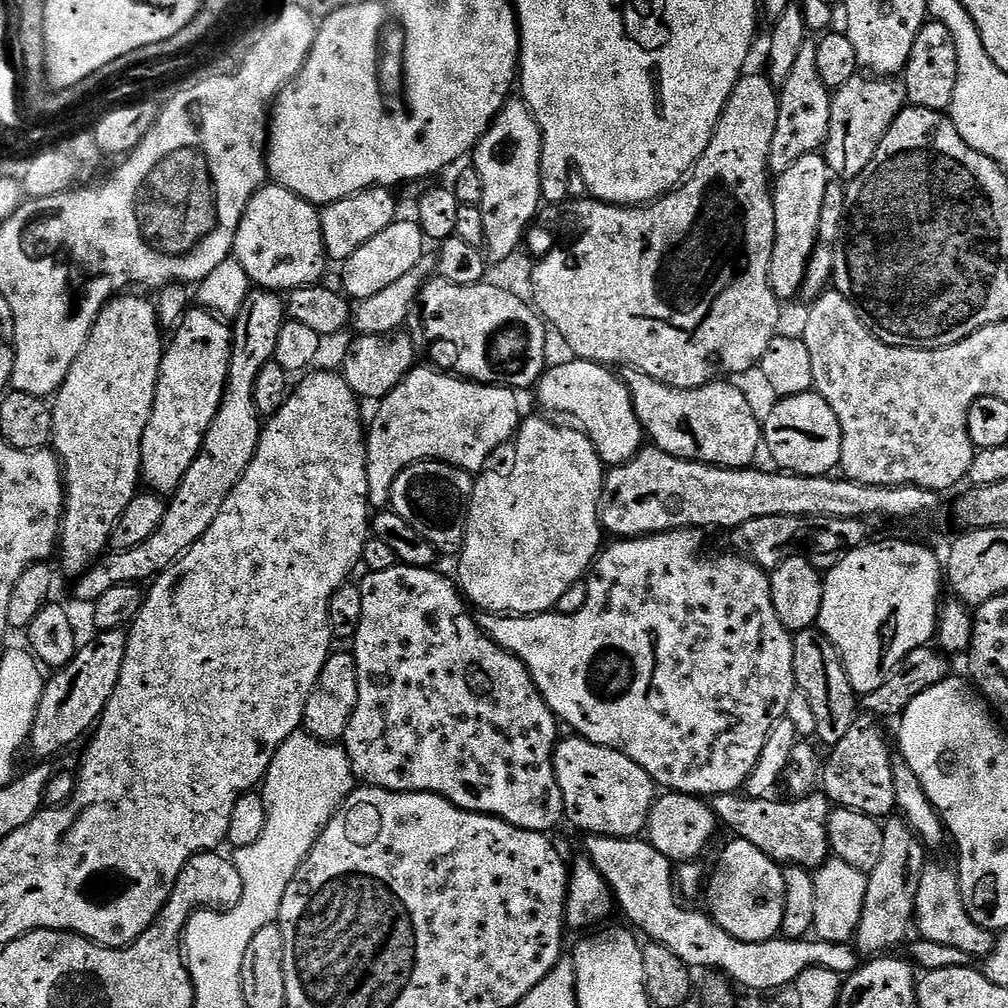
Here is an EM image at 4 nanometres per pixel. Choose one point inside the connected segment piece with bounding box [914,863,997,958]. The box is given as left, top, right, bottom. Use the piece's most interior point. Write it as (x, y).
(941, 916)

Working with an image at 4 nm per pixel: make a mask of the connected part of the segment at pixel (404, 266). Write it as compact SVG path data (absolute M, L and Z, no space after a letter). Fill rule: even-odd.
M397 218L393 224L386 226L386 230L382 230L382 234L370 238L366 246L358 246L358 250L354 250L354 254L350 254L350 258L343 261L344 292L353 301L359 302L378 294L378 290L386 290L386 286L398 282L402 274L407 274L414 270L414 266L418 266L418 262L426 255L424 247L424 231L415 219Z

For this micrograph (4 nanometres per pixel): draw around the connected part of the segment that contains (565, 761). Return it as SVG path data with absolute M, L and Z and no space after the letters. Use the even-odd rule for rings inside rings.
M583 738L561 739L552 759L558 786L564 799L567 823L593 837L607 836L614 840L631 840L647 829L648 815L658 795L655 780L626 754L613 748L598 746Z

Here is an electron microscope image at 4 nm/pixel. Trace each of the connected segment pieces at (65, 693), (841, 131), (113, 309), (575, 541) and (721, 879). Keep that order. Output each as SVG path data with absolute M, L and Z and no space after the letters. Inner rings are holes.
M115 628L109 632L97 631L95 635L89 644L81 643L77 647L76 657L66 667L59 669L53 675L56 676L53 680L51 677L45 683L27 742L27 747L32 748L37 761L44 762L52 758L48 756L58 755L75 740L83 741L86 734L95 729L97 720L104 713L106 702L118 686L122 662L126 658L128 633Z
M857 74L854 78L850 78L850 82L846 82L846 86L835 89L832 92L829 130L822 145L822 155L828 164L829 173L840 182L850 182L858 178L858 174L866 170L866 166L870 166L886 130L890 130L894 118L898 118L898 114L905 106L904 85L896 78L877 78L871 74Z
M136 294L113 295L98 314L86 338L86 346L82 346L82 354L74 358L74 366L70 366L52 404L51 447L59 459L64 482L64 518L60 521L58 560L60 556L60 568L71 578L83 576L105 555L104 547L109 547L118 518L122 518L142 484L142 434L146 434L150 422L166 340L160 337L162 329L156 317L156 304L144 296L132 295Z
M532 416L529 420L527 417L516 429L514 437L516 457L512 460L512 469L509 470L508 476L499 476L496 472L485 471L475 477L472 486L472 501L468 507L468 525L464 535L464 546L458 553L459 559L464 559L464 581L459 581L458 587L473 605L476 603L478 607L484 608L480 610L485 613L535 616L553 611L558 598L562 598L562 594L566 594L566 590L570 590L570 586L574 586L574 582L585 579L586 573L593 567L594 561L602 551L602 543L600 544L600 534L602 535L600 501L603 494L606 465L596 453L592 439L579 427L571 427L559 428L558 425L551 424L550 421L543 420L540 416Z
M739 838L729 841L706 884L707 911L717 926L742 942L766 942L779 937L786 906L784 868L750 842Z

